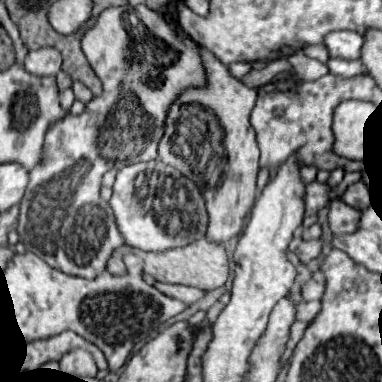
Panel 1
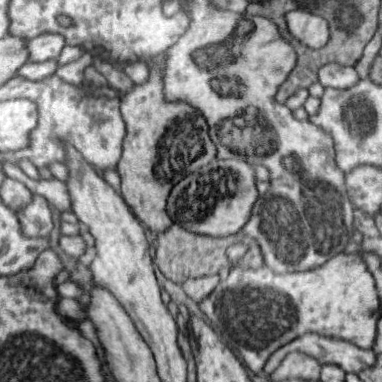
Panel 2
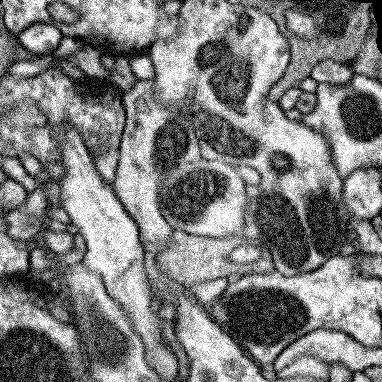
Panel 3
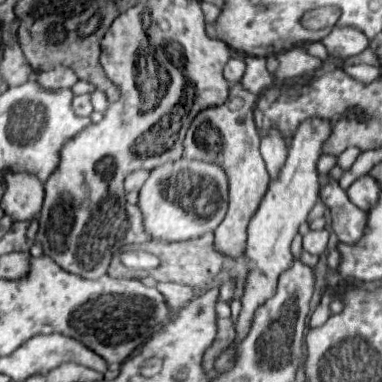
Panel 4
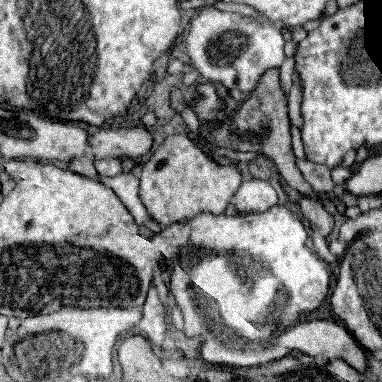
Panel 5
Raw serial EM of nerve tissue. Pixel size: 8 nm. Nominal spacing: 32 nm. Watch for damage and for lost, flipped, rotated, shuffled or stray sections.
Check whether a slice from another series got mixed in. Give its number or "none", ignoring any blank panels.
5

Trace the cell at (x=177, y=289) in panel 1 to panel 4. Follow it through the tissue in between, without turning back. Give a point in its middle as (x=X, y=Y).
(x=176, y=295)

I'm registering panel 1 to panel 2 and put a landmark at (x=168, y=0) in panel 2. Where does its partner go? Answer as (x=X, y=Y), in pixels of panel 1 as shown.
(x=204, y=0)

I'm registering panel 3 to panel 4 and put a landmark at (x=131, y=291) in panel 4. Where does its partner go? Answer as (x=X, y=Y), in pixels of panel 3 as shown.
(x=252, y=288)

